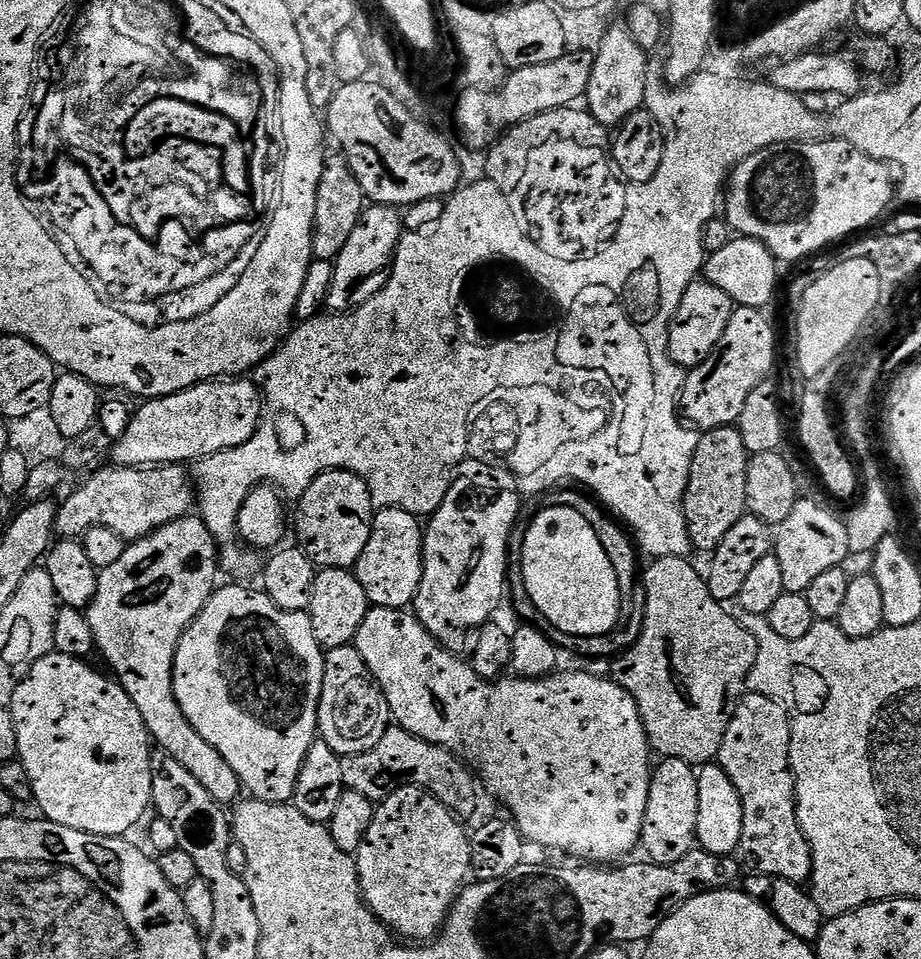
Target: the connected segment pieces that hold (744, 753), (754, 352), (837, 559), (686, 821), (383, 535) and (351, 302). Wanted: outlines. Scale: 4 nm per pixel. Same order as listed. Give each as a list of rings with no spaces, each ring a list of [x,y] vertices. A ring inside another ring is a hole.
[[[751,690],[745,691],[740,699],[736,702],[736,707],[732,710],[732,721],[726,726],[726,734],[722,738],[722,746],[718,763],[722,770],[726,770],[726,774],[730,778],[730,782],[734,782],[734,786],[738,790],[738,794],[742,798],[742,838],[740,839],[739,851],[744,852],[744,856],[767,878],[775,878],[777,880],[785,880],[791,884],[807,885],[812,878],[812,851],[808,845],[808,839],[802,834],[800,823],[798,822],[798,814],[796,813],[796,779],[792,773],[792,763],[788,755],[790,754],[790,742],[792,741],[792,720],[788,716],[788,709],[784,707],[780,701],[770,698],[766,694],[758,694]]]
[[[737,307],[726,326],[726,334],[718,338],[718,346],[714,346],[710,358],[706,358],[706,362],[702,362],[685,375],[684,386],[680,389],[678,397],[678,408],[683,419],[691,427],[697,430],[707,430],[735,425],[746,406],[746,398],[754,394],[754,390],[763,380],[773,375],[772,367],[776,364],[776,332],[772,329],[771,322],[768,321],[768,314],[767,311],[759,308]]]
[[[801,498],[797,500],[794,510],[790,510],[790,518],[786,518],[786,522],[778,525],[774,532],[774,554],[778,558],[778,566],[782,566],[782,586],[786,592],[799,592],[803,594],[804,591],[826,570],[834,570],[841,567],[845,563],[844,559],[849,559],[850,553],[847,546],[847,523],[843,519],[839,520],[834,513],[828,508],[823,508],[820,504],[815,504],[812,500]]]
[[[673,756],[661,759],[653,767],[650,794],[646,798],[646,814],[640,831],[639,847],[649,861],[654,864],[673,864],[678,858],[686,858],[696,847],[696,831],[698,830],[698,778],[697,769],[685,760]]]
[[[381,508],[372,517],[370,542],[355,566],[358,582],[366,590],[369,605],[377,608],[407,609],[416,599],[424,569],[424,528],[413,512]]]
[[[372,204],[365,207],[364,215],[358,218],[358,226],[354,226],[346,246],[336,256],[332,270],[332,285],[328,291],[327,307],[333,313],[343,314],[359,305],[365,304],[372,293],[381,287],[381,277],[376,277],[380,271],[391,265],[396,247],[406,231],[406,225],[400,221],[395,207],[387,204]]]

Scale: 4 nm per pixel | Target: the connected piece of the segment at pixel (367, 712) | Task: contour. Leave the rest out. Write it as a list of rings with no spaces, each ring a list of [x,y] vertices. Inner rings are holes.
[[[352,644],[338,646],[337,648],[327,649],[324,653],[324,681],[322,682],[322,694],[320,695],[320,705],[318,706],[318,729],[319,739],[330,746],[340,757],[362,754],[386,734],[386,730],[393,723],[392,711],[386,702],[384,692],[380,685],[372,676],[372,672],[366,666],[362,654]]]

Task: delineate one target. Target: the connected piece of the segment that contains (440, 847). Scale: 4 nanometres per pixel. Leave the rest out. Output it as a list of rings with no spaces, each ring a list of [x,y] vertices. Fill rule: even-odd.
[[[406,784],[394,788],[385,795],[383,800],[376,804],[376,813],[370,822],[370,828],[366,830],[366,838],[354,854],[356,857],[356,873],[360,875],[360,890],[364,894],[365,904],[397,937],[408,942],[428,942],[443,929],[444,920],[448,917],[448,912],[452,909],[452,904],[456,901],[460,889],[465,887],[472,870],[472,841],[469,833],[467,831],[464,833],[464,828],[460,824],[463,823],[449,808],[442,806],[442,802],[438,802],[438,798],[434,798],[424,788],[419,788],[417,784]]]

